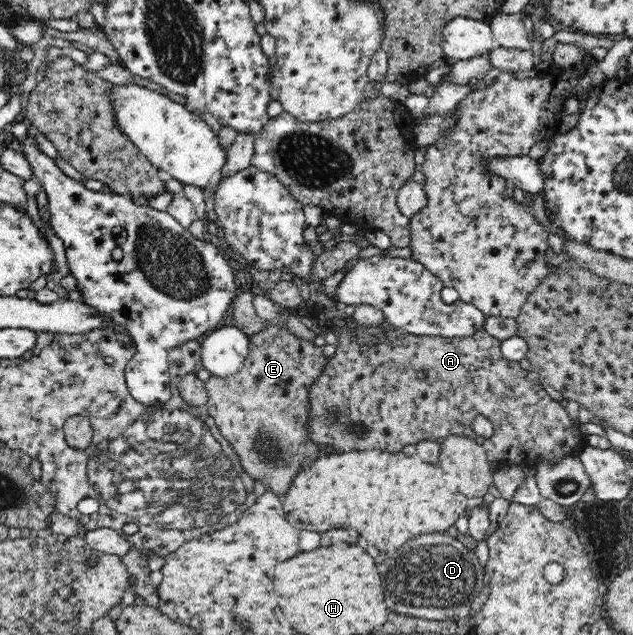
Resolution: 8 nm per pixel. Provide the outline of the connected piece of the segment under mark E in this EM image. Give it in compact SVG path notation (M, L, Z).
M271 325L250 338L246 362L236 373L225 378L211 375L206 381L208 401L205 407L213 417L219 432L235 449L242 468L249 476L254 480L261 480L267 489L278 496L287 493L293 478L305 464L309 466L311 460L315 460L319 454L331 454L331 448L323 452L321 446L309 441L305 429L305 422L309 416L309 388L313 380L317 380L325 364L327 357L321 353L321 347L296 337L290 329L279 329Z

